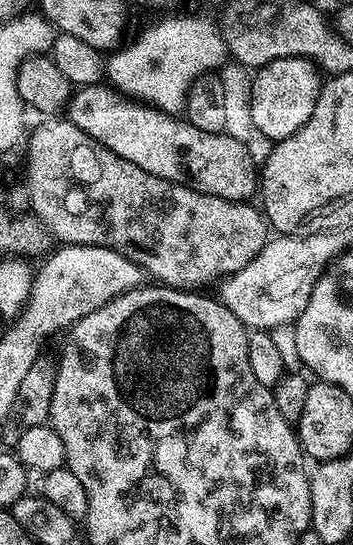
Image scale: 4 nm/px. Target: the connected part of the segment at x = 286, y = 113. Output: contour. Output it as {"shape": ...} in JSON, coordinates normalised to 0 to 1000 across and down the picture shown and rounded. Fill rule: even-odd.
{"shape":[[[819,105],[745,119],[722,134],[731,136],[708,156],[708,222],[765,262],[816,255],[873,226],[895,196],[901,172],[918,154],[907,128],[887,112]]]}

